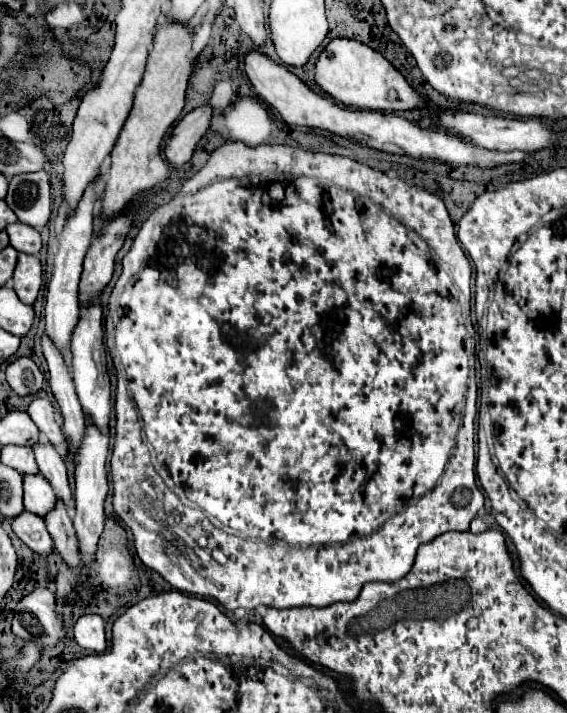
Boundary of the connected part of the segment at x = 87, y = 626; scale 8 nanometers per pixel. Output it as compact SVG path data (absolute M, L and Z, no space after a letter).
M82 615L74 623L74 639L82 649L92 653L102 653L106 649L104 621L100 615Z

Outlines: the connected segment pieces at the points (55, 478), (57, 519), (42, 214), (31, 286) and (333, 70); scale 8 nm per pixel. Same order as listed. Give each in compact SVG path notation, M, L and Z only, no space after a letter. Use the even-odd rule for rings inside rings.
M38 441L34 445L34 455L36 455L36 463L38 463L40 473L50 481L56 497L62 497L66 503L70 503L72 493L68 487L66 463L64 463L62 455L58 453L58 449L54 449L54 445L50 441Z
M58 499L54 509L46 513L46 525L50 535L54 537L54 547L62 555L64 563L70 567L78 567L78 543L76 543L76 533L72 527L72 519L66 513L66 505Z
M46 171L22 173L8 181L8 195L4 199L16 213L18 221L42 229L52 213L50 181Z
M20 253L12 279L14 279L14 291L20 297L20 301L26 305L32 305L42 285L42 267L38 257Z
M346 37L332 39L316 59L314 81L336 103L350 109L370 109L370 111L390 113L390 111L428 107L426 99L414 93L414 89L406 83L400 71L382 53L374 51L372 47L356 39L346 39ZM390 91L396 91L396 97L390 97L388 95Z

